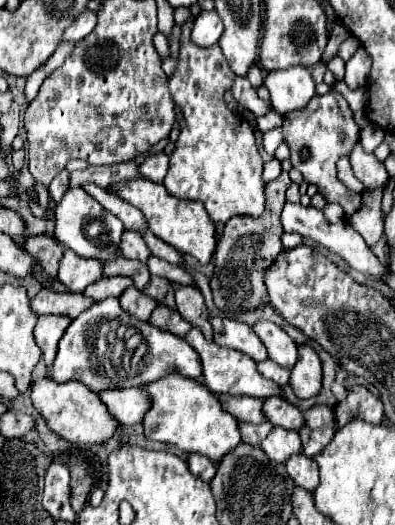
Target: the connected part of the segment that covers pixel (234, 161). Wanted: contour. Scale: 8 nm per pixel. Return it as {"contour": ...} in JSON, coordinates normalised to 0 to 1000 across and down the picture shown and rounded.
{"contour":[[[481,32],[461,51],[451,128],[430,147],[435,192],[461,208],[471,242],[430,295],[430,322],[415,356],[435,375],[511,383],[542,425],[572,425],[597,410],[653,413],[668,402],[668,310],[633,234],[592,219],[567,196],[567,173],[582,170],[597,143],[582,135],[557,90],[511,93],[481,78],[486,40],[491,32]]]}

